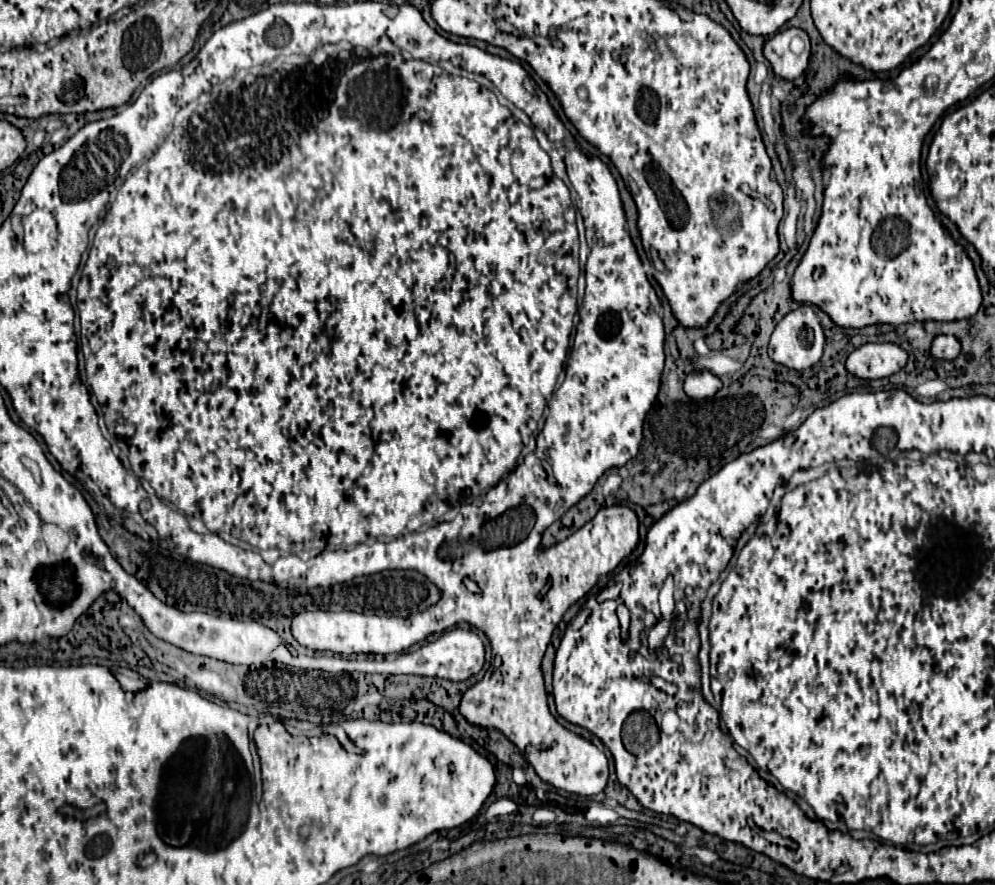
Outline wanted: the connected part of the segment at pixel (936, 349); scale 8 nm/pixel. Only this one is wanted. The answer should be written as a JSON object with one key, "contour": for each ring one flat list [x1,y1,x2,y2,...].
{"contour":[[937,335,931,345,931,355,941,361,953,361,961,353,961,343,951,335]]}

